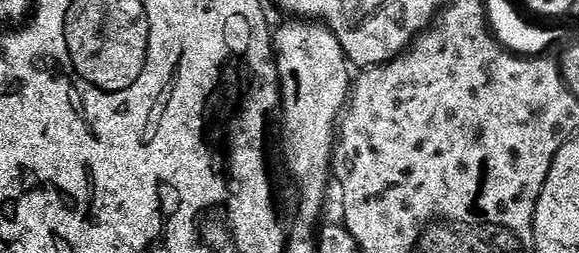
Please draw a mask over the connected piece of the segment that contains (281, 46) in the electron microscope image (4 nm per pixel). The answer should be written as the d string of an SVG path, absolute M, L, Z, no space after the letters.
M287 20L283 27L273 34L275 63L279 69L281 83L281 115L283 114L283 154L287 157L287 170L299 185L299 218L311 226L323 210L327 198L327 181L333 178L333 155L337 127L341 115L349 105L349 95L353 85L353 70L337 36L328 26L315 20Z

